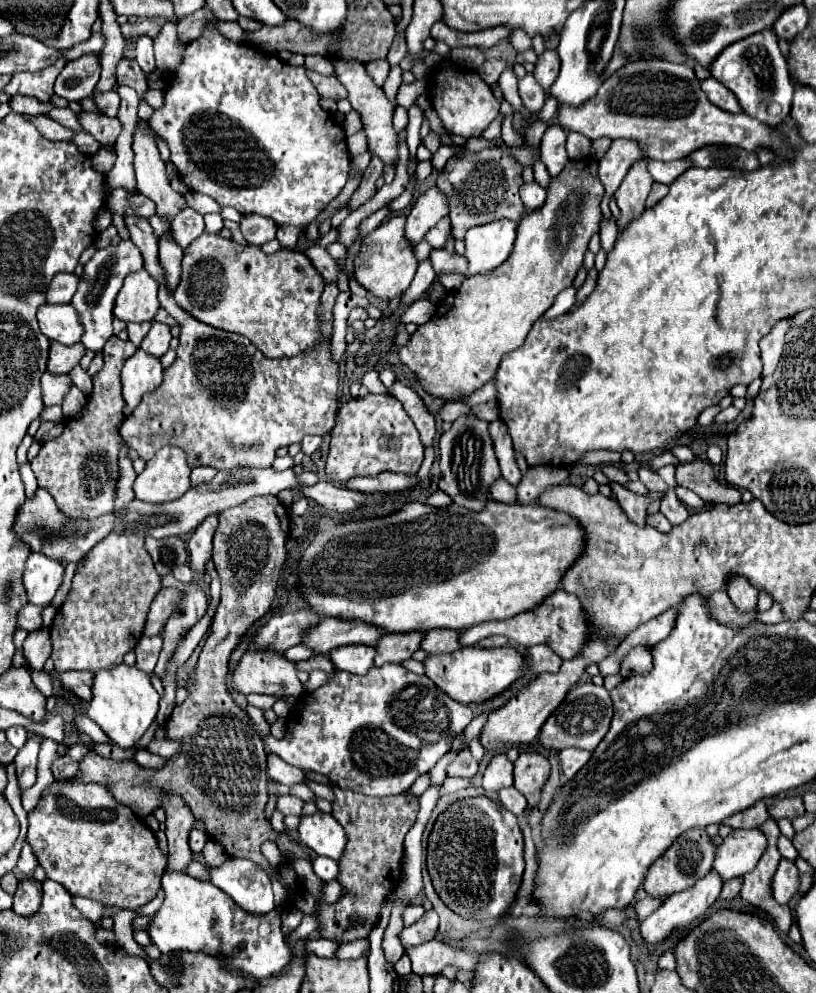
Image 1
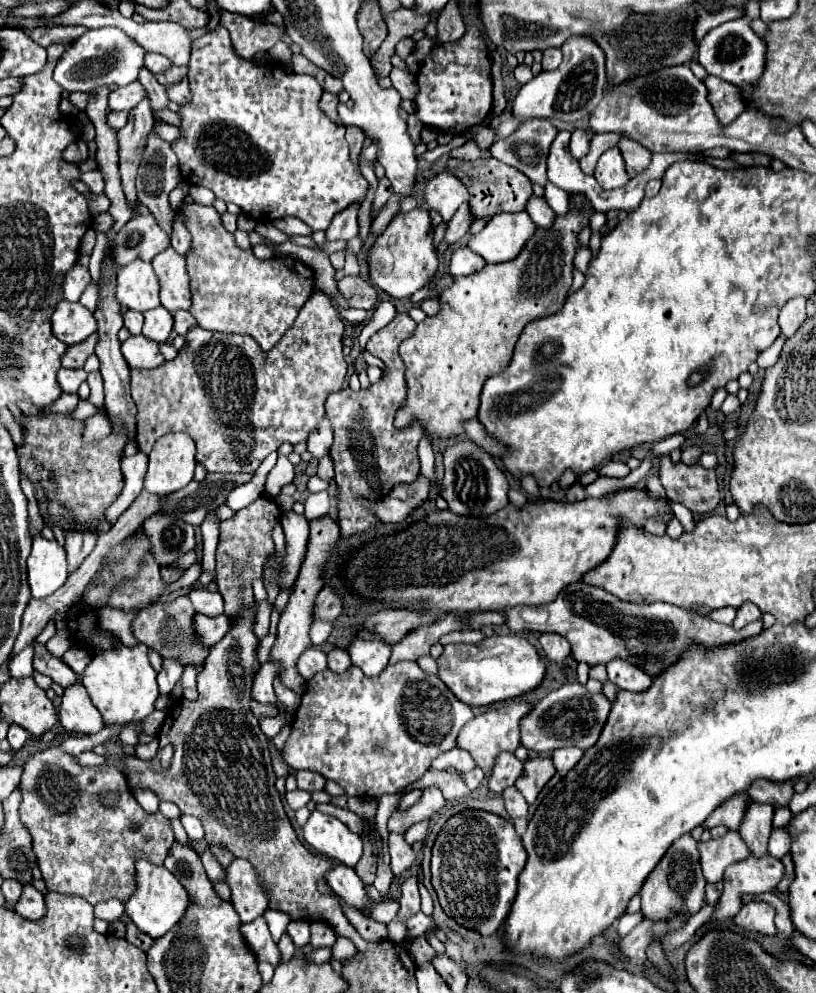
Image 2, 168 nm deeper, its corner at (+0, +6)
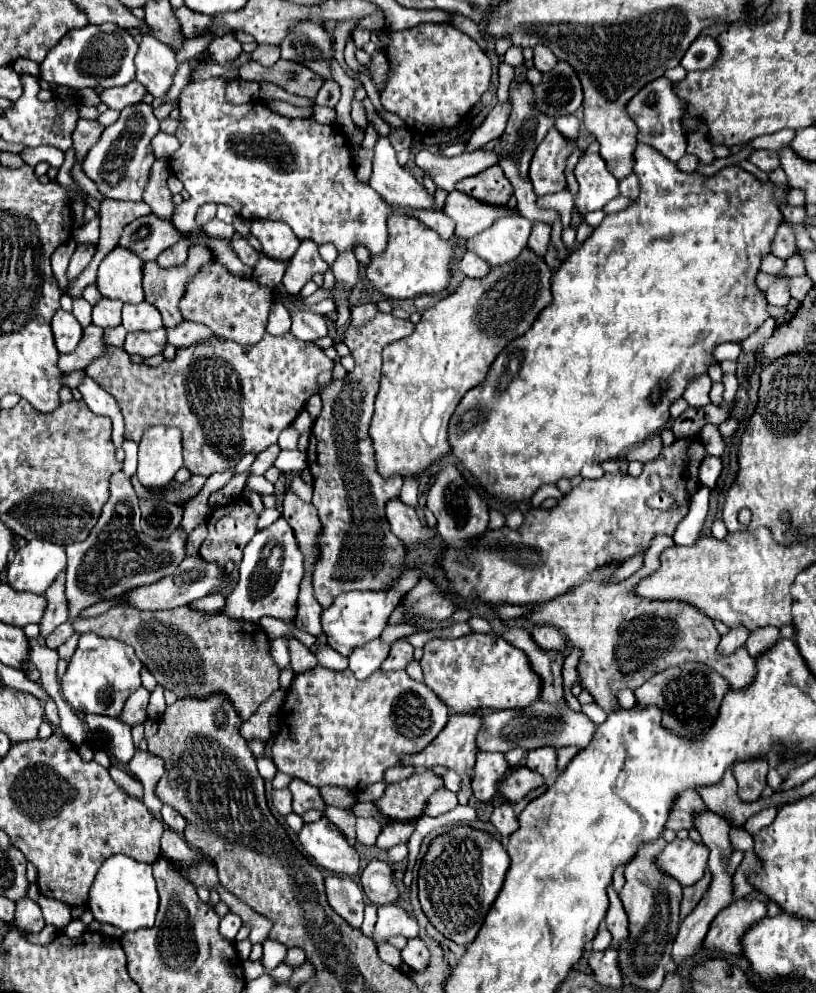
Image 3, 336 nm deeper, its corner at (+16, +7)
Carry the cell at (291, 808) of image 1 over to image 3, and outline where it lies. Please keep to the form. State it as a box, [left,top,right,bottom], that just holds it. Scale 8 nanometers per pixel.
[272,789,292,815]

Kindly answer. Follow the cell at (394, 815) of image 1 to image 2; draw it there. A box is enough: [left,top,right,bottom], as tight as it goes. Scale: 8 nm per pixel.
[310,920,338,948]

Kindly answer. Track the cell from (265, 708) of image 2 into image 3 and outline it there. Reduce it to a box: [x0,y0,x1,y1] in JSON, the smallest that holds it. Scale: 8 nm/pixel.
[240,689,286,741]

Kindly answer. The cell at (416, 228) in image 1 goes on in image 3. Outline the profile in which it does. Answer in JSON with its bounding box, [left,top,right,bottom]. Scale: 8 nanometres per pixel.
[416,149,498,191]

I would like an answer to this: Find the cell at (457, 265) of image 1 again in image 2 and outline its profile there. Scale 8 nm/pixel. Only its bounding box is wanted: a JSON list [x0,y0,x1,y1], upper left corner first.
[450,248,486,278]

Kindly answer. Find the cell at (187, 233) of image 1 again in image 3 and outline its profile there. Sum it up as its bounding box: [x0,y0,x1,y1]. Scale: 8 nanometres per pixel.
[156,243,188,269]

